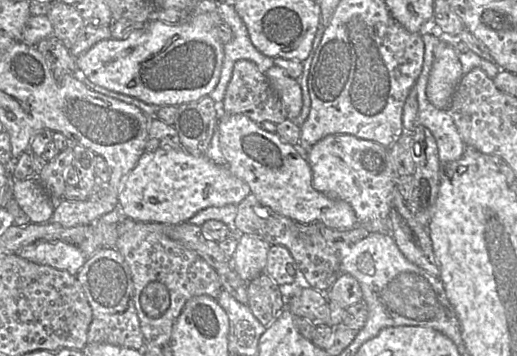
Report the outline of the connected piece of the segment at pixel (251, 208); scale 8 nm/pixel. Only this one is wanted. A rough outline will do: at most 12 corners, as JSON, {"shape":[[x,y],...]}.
{"shape":[[261,204],[237,205],[239,234],[286,247],[294,285],[328,291],[341,272],[337,249],[318,231]]}

